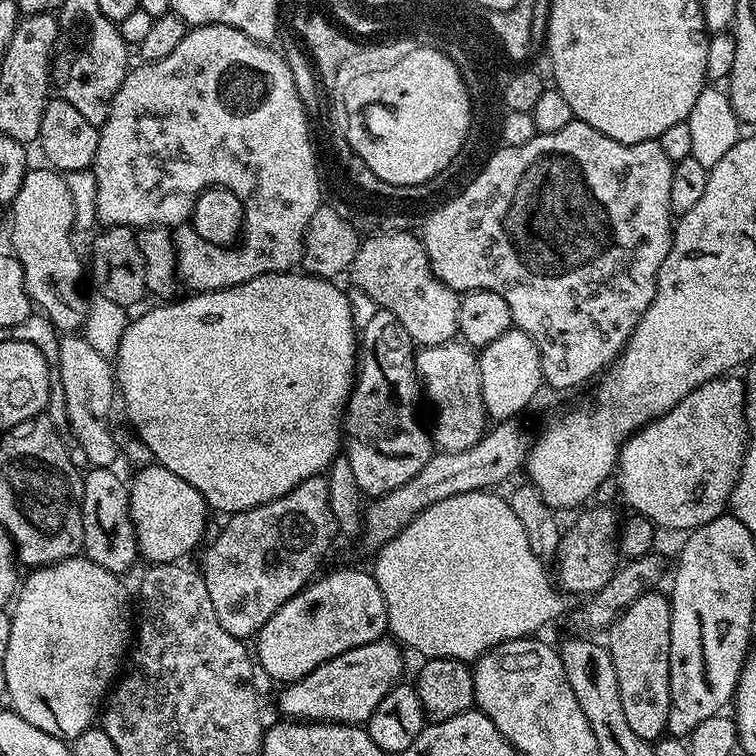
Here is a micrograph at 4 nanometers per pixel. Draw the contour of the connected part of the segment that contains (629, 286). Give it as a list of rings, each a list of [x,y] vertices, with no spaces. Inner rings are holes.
[[[575,118],[570,126],[562,126],[562,130],[554,130],[554,134],[538,134],[526,142],[526,146],[513,148],[497,147],[497,152],[484,164],[484,169],[465,186],[457,191],[460,199],[460,224],[442,224],[428,230],[428,249],[432,252],[431,263],[434,274],[458,294],[473,292],[481,288],[494,294],[502,294],[506,298],[506,306],[510,306],[510,314],[515,327],[522,329],[536,343],[540,351],[544,384],[552,388],[576,388],[587,380],[593,380],[607,369],[608,365],[624,351],[633,330],[640,319],[646,314],[650,302],[656,293],[656,276],[660,272],[662,262],[666,262],[666,254],[670,254],[672,234],[674,231],[674,213],[670,206],[670,178],[672,177],[673,161],[666,158],[659,140],[647,140],[637,144],[614,142],[614,138],[606,138],[594,126]],[[536,152],[536,186],[520,186],[520,172],[526,162]],[[516,186],[516,198],[520,202],[508,202],[512,190]]]

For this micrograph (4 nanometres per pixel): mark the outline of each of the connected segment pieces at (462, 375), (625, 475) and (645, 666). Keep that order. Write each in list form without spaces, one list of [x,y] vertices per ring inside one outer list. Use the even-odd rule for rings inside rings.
[[[449,342],[421,347],[415,357],[423,399],[432,407],[430,435],[433,445],[441,452],[457,452],[474,446],[484,436],[490,420],[482,398],[477,353],[463,342]]]
[[[736,374],[716,376],[686,394],[678,406],[632,433],[620,448],[618,461],[620,492],[632,507],[631,511],[646,517],[657,529],[677,528],[681,534],[725,515],[744,465],[744,449],[748,443],[745,399],[746,384],[741,377],[739,380]]]
[[[660,590],[643,592],[607,629],[606,647],[618,674],[626,723],[638,738],[655,742],[665,735],[670,718],[670,622],[672,605]]]

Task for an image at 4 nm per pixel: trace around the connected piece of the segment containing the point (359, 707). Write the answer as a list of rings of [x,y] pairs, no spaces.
[[[381,638],[330,658],[330,662],[318,666],[301,680],[279,689],[280,712],[284,715],[281,717],[296,722],[363,725],[374,710],[378,710],[378,702],[382,702],[382,698],[386,698],[386,694],[401,683],[403,654],[401,645],[395,639]]]

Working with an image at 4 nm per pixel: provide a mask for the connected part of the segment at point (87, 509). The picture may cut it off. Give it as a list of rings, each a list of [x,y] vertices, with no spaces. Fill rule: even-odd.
[[[89,467],[83,473],[82,526],[84,527],[83,555],[98,566],[117,574],[138,560],[136,547],[136,527],[132,521],[130,488],[112,468]]]

